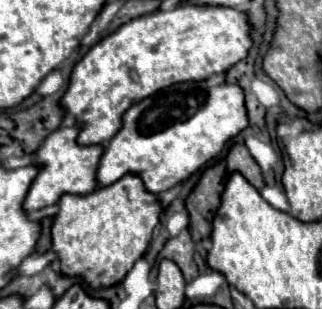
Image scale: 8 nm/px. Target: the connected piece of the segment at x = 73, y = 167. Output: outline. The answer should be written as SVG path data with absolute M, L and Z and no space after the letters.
M68 127L68 129L58 129L52 131L44 143L36 149L34 153L34 165L40 169L36 179L30 185L30 191L24 199L24 211L32 213L36 209L54 205L64 193L72 193L72 195L88 195L92 193L98 183L96 183L96 165L100 161L102 155L102 147L100 145L90 145L90 147L80 147L76 143L78 137L78 127Z

